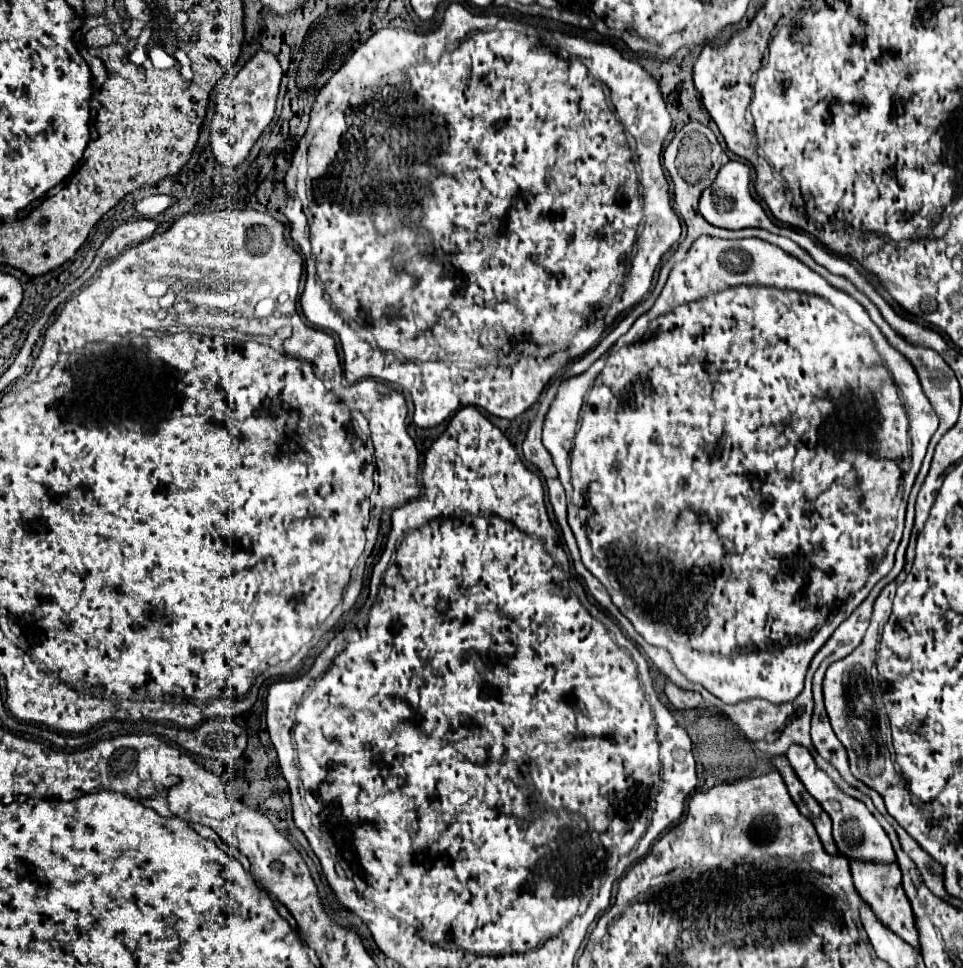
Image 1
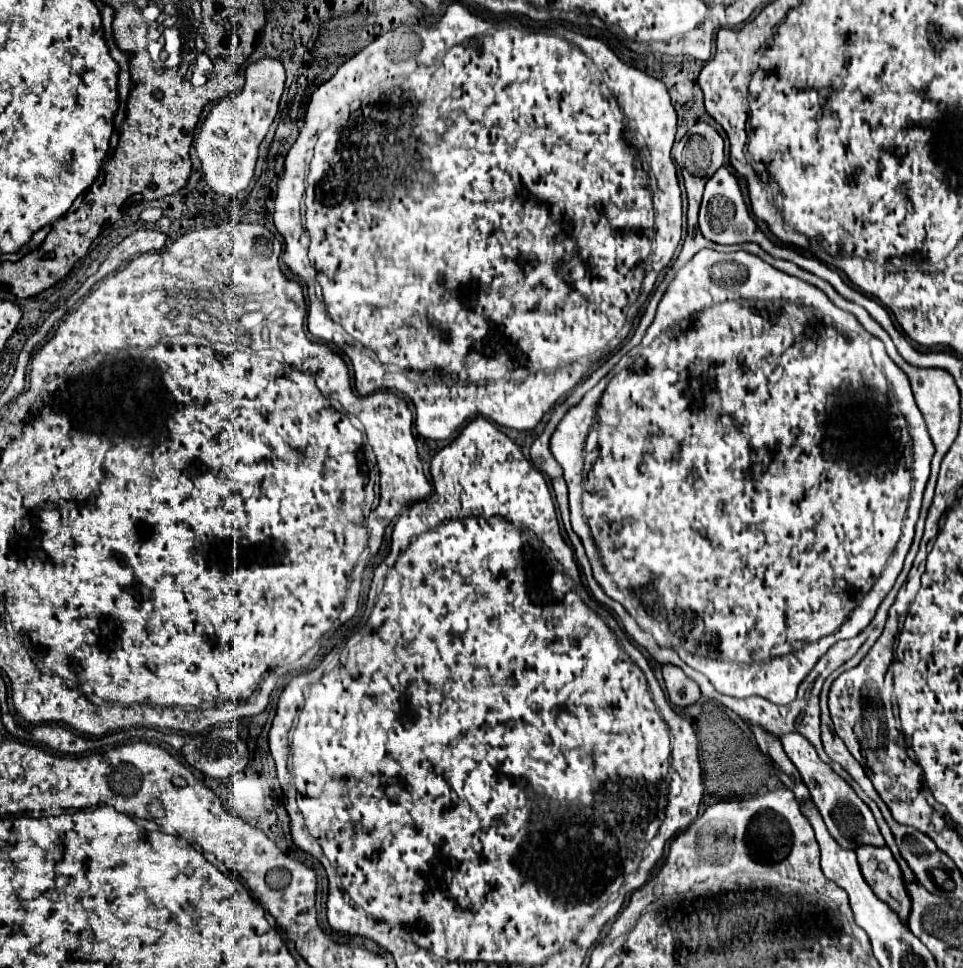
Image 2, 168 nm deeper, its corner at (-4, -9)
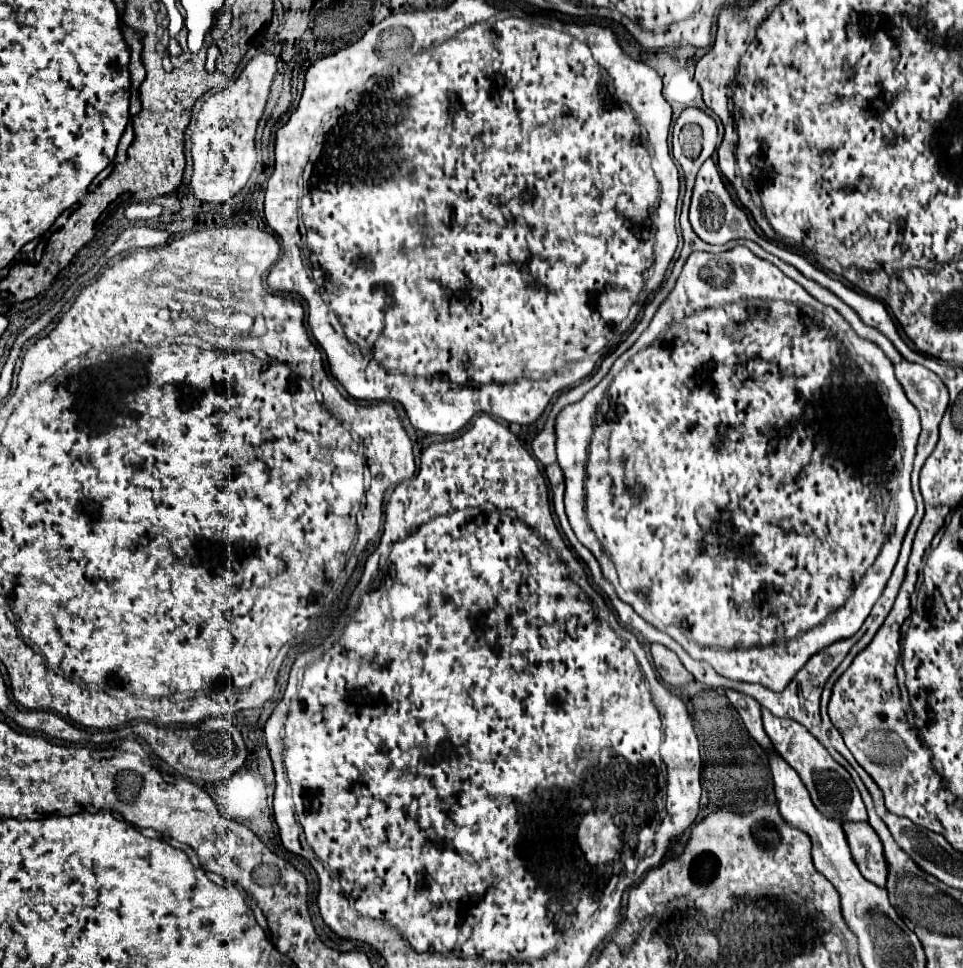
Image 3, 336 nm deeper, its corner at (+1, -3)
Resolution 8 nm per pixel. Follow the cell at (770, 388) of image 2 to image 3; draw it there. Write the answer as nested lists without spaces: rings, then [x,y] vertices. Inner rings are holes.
[[[733,247],[723,253],[695,251],[693,255],[689,255],[681,275],[677,277],[673,291],[661,303],[649,327],[635,341],[635,345],[616,360],[609,373],[581,401],[565,407],[555,419],[557,463],[561,465],[565,479],[566,515],[573,531],[579,535],[577,539],[595,555],[605,579],[615,587],[617,595],[625,603],[629,603],[639,617],[643,617],[655,629],[673,637],[693,659],[707,661],[721,677],[729,677],[733,681],[745,681],[745,683],[759,683],[771,691],[783,691],[789,685],[789,681],[795,677],[795,673],[817,651],[831,645],[833,641],[855,635],[863,625],[863,621],[867,619],[867,615],[871,613],[871,607],[875,605],[875,601],[881,597],[889,581],[889,575],[897,563],[901,541],[911,521],[911,519],[905,519],[905,515],[915,513],[915,499],[911,493],[911,471],[913,471],[919,433],[921,433],[921,425],[919,425],[917,409],[911,405],[905,391],[901,391],[901,385],[893,375],[893,363],[889,363],[885,353],[875,343],[869,343],[859,335],[853,335],[853,331],[849,331],[849,323],[845,323],[845,319],[841,319],[841,315],[837,315],[833,307],[825,307],[823,303],[817,303],[799,283],[783,275],[773,263],[753,255],[747,247]],[[739,299],[749,299],[749,303],[723,305]],[[769,299],[781,299],[791,303],[769,303]],[[797,305],[827,309],[827,315],[841,327],[841,331],[845,331],[844,341],[846,342],[841,343],[841,339],[837,339],[833,331],[825,331],[825,327],[821,327],[821,319],[813,317],[811,309],[797,307]],[[845,344],[853,345],[855,351],[865,357],[865,361],[875,365],[879,379],[871,369],[871,365],[863,369],[863,361],[859,359],[859,355],[851,347],[845,347]]]

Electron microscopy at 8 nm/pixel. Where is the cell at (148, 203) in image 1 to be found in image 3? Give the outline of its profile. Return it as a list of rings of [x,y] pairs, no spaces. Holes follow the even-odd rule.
[[[131,202],[129,207],[125,209],[125,217],[131,221],[143,221],[143,219],[151,219],[151,217],[159,217],[161,215],[161,205],[147,202]]]

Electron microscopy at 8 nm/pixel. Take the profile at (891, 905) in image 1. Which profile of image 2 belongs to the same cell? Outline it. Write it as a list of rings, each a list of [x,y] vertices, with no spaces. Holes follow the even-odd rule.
[[[858,845],[856,855],[872,891],[882,901],[886,901],[906,923],[906,917],[910,913],[910,897],[906,893],[900,867],[892,857],[892,851],[888,847]]]

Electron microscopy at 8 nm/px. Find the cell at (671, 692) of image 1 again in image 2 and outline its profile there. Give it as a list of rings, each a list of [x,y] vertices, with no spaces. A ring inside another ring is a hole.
[[[664,663],[662,675],[664,675],[668,699],[672,705],[688,707],[700,699],[700,687],[692,679],[688,679],[680,667]]]

